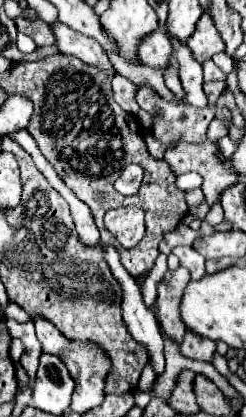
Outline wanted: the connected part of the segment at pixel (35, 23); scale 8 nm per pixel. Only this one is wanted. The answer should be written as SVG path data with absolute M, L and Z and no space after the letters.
M17 16L17 30L31 36L37 42L37 46L53 44L53 28L47 22L43 22L41 18L29 20L25 16Z

